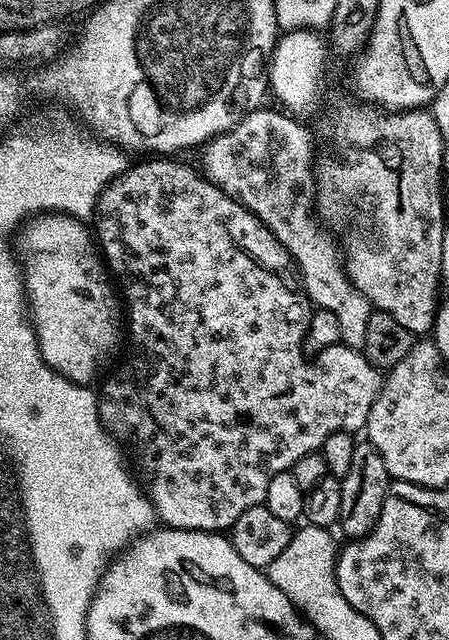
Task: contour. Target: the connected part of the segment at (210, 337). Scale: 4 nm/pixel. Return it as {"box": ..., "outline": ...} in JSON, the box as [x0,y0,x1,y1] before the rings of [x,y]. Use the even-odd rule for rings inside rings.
{"box":[93,157,384,533],"outline":[[[171,157],[148,159],[151,159],[148,163],[128,166],[122,175],[112,179],[95,205],[93,235],[125,300],[125,315],[129,320],[129,347],[131,343],[135,350],[131,360],[120,371],[112,370],[106,376],[107,384],[103,392],[100,390],[97,395],[99,419],[103,422],[104,432],[112,440],[118,441],[124,448],[131,447],[138,482],[145,488],[145,494],[151,500],[160,524],[186,531],[223,533],[234,525],[237,517],[245,513],[245,509],[265,504],[265,493],[269,493],[272,477],[282,471],[290,471],[297,460],[305,457],[305,453],[320,450],[327,435],[338,431],[362,432],[367,425],[369,409],[373,409],[373,401],[377,401],[379,390],[383,387],[384,376],[379,368],[363,356],[362,351],[342,345],[320,351],[311,360],[307,360],[305,340],[313,304],[302,290],[296,287],[295,291],[289,280],[279,276],[294,276],[297,271],[291,254],[283,248],[281,241],[275,239],[272,231],[249,208],[242,207],[233,196],[227,195],[198,170],[195,172],[183,163],[174,163]]]}

